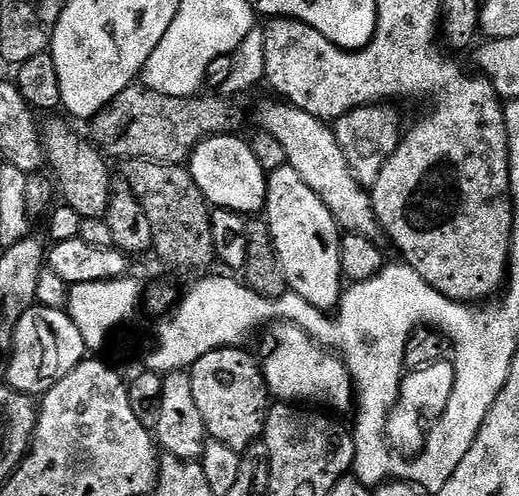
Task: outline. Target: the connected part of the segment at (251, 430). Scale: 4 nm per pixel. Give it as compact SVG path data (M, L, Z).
M222 346L201 356L189 368L193 384L193 400L205 420L208 435L214 441L243 452L258 443L267 423L269 391L263 378L260 359L246 354L239 346Z

